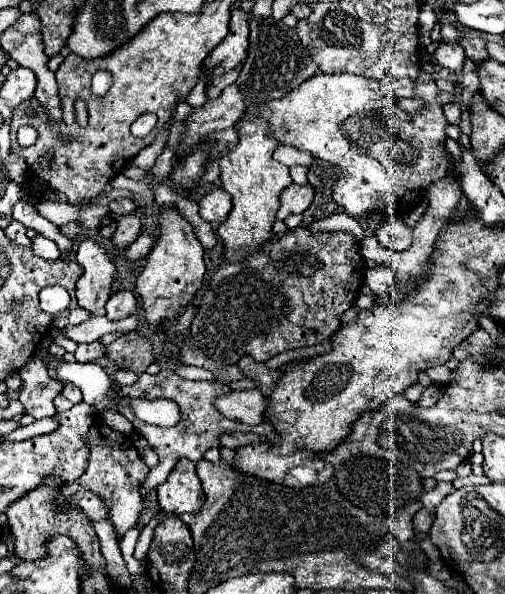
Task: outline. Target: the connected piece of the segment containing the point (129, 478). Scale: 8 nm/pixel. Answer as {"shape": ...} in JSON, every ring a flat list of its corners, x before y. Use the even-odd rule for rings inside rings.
{"shape":[[97,420,91,426,89,436,87,436,87,444,89,444,89,450,91,450,87,472,79,480,63,486,61,494,71,496,71,494,77,494,77,492,83,492,83,490,97,492,99,498,103,502,107,502,107,508,109,508,107,520,113,522,117,542,119,542,125,536,127,530,135,528,135,524,139,520,143,500,141,500,137,488,145,480,145,476,149,474,149,468,143,464,143,460,139,458,135,446,129,442,129,438,125,434,119,434,119,432,107,428,105,424,101,424,101,420]]}

